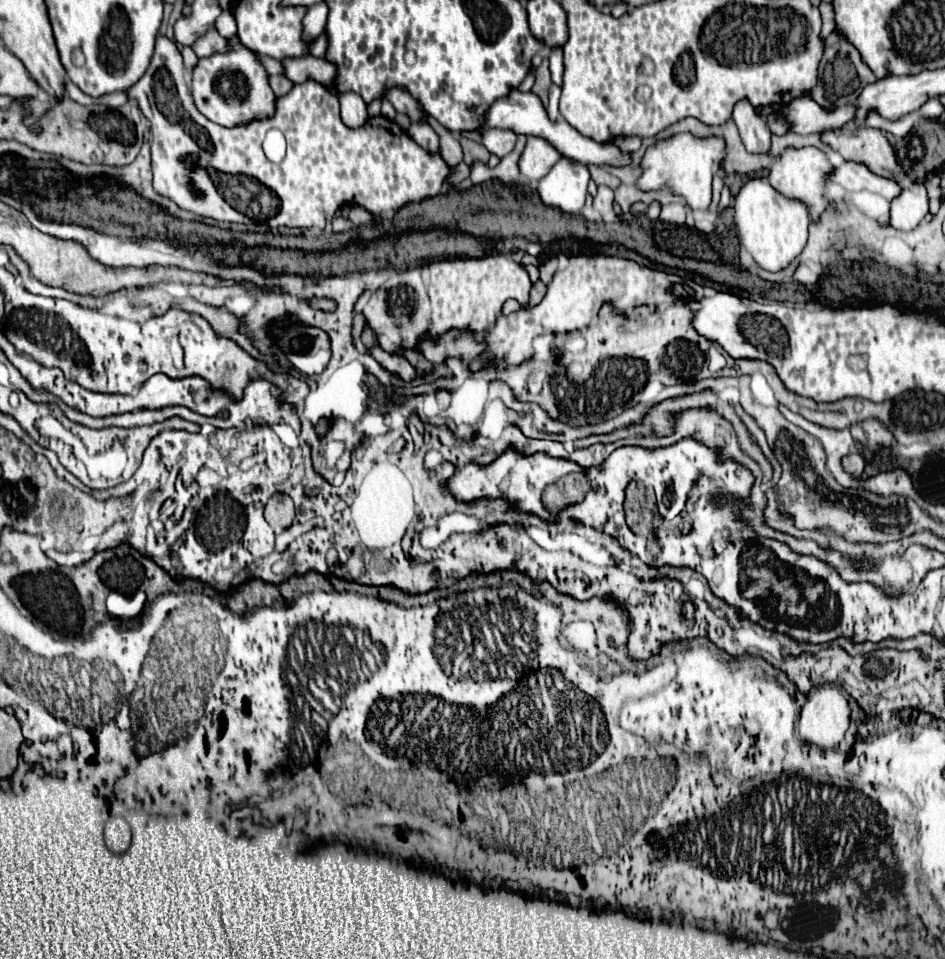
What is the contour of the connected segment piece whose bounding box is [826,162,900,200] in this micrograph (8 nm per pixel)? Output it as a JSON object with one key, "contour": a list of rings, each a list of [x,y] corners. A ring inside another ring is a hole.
{"contour":[[[844,162],[838,168],[834,168],[834,172],[830,172],[826,178],[842,184],[850,192],[870,190],[870,192],[882,194],[888,200],[892,200],[900,194],[900,186],[894,180],[880,178],[880,176],[868,172],[868,168],[864,168],[864,164],[858,164],[858,162]]]}

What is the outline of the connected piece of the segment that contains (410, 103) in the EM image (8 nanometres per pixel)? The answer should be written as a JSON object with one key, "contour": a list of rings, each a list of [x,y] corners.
{"contour":[[[398,86],[386,88],[384,98],[388,98],[388,100],[392,102],[392,106],[396,108],[396,112],[404,112],[404,114],[408,114],[412,122],[416,122],[416,120],[424,120],[424,114],[420,112],[418,102],[416,102],[408,92],[404,92],[402,88],[398,88]]]}

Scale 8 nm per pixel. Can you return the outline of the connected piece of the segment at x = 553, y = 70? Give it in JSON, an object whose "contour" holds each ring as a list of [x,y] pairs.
{"contour":[[[555,47],[551,49],[549,56],[549,69],[552,82],[558,86],[562,86],[564,73],[562,47]]]}

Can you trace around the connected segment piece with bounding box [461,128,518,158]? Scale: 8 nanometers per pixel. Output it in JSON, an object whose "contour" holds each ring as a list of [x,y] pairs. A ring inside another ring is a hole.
{"contour":[[[492,128],[488,132],[464,131],[461,136],[484,144],[498,158],[510,154],[518,140],[518,134],[514,130],[500,130],[500,128]]]}

